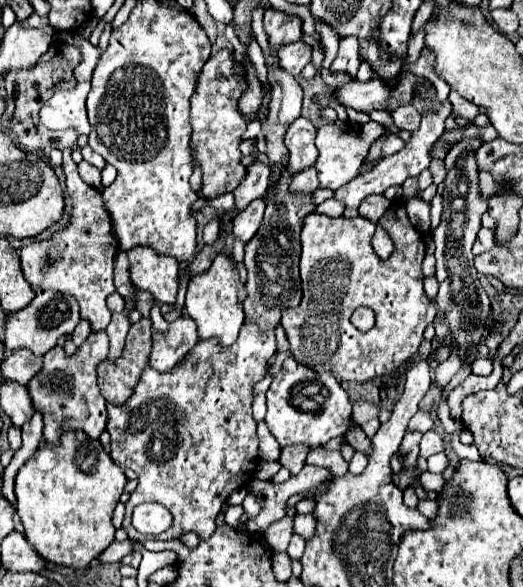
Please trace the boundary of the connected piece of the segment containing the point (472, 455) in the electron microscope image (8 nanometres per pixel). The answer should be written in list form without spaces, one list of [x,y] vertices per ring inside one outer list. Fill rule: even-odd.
[[[454,435],[454,441],[452,441],[452,445],[454,445],[454,451],[460,455],[460,459],[484,461],[484,459],[478,455],[478,449],[476,449],[476,445],[462,445],[462,443],[460,443],[460,439],[458,439],[458,435]]]

